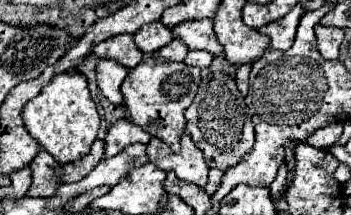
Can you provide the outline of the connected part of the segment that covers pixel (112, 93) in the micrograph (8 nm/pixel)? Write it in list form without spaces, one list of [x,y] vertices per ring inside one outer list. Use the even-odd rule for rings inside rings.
[[[101,59],[97,63],[97,85],[113,105],[123,103],[123,95],[121,95],[119,87],[121,87],[125,75],[127,75],[127,67],[119,65],[113,59]]]

